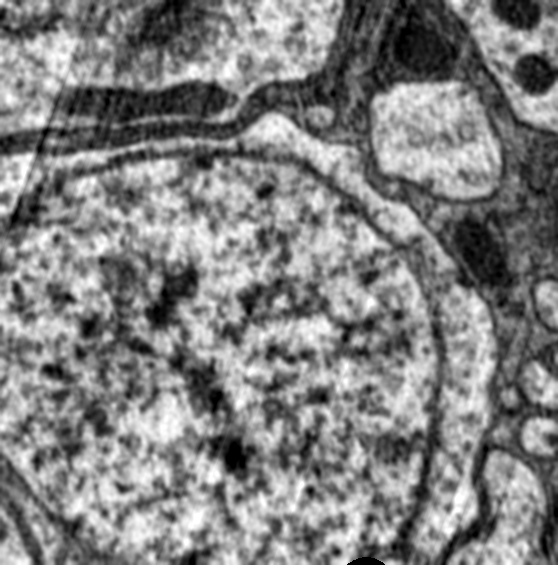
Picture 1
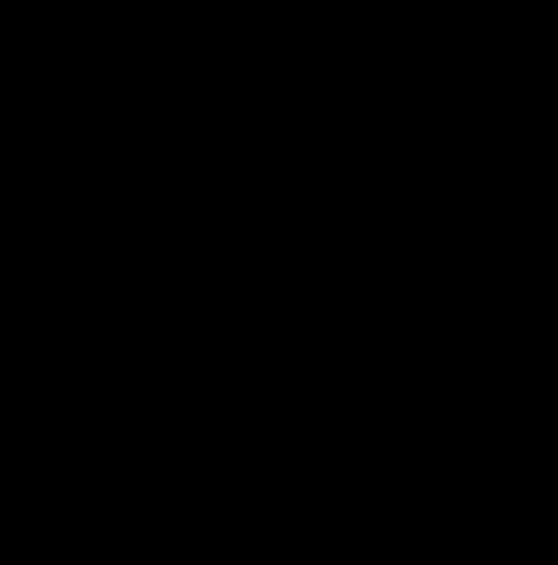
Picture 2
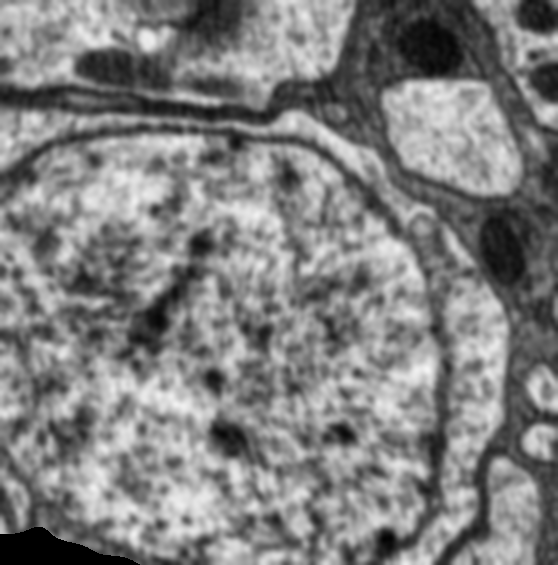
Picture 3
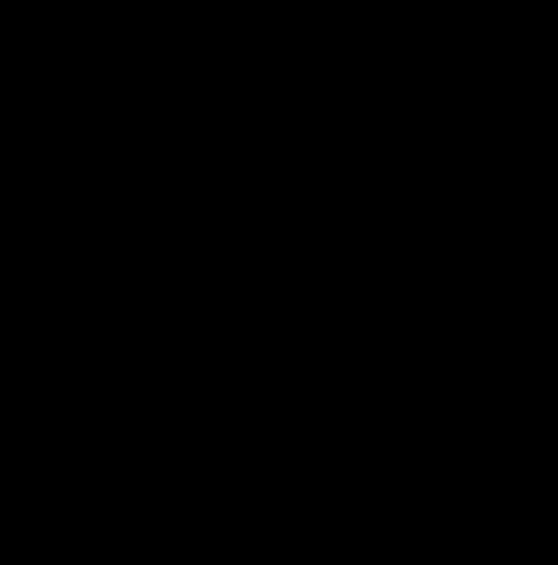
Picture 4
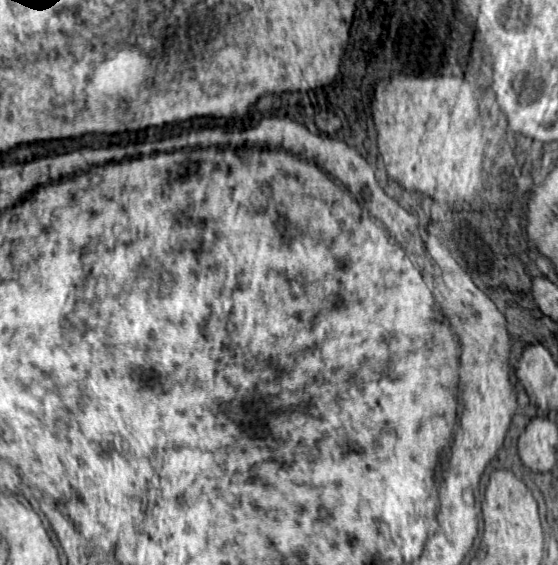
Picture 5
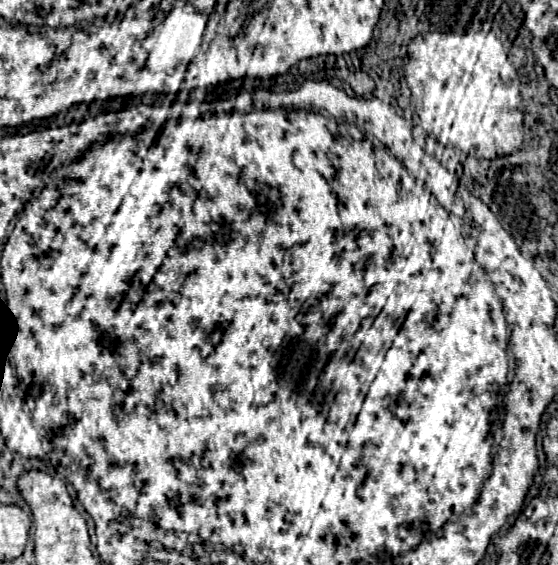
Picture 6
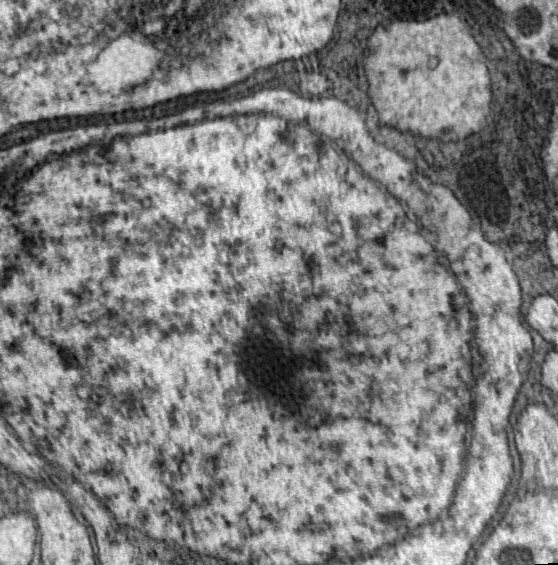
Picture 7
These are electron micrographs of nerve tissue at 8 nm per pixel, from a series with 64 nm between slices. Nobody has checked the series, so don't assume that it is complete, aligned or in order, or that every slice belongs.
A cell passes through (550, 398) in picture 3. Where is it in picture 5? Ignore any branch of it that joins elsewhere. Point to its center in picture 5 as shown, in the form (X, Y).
(538, 370)

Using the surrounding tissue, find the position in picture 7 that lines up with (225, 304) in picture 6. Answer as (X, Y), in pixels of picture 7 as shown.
(179, 303)

